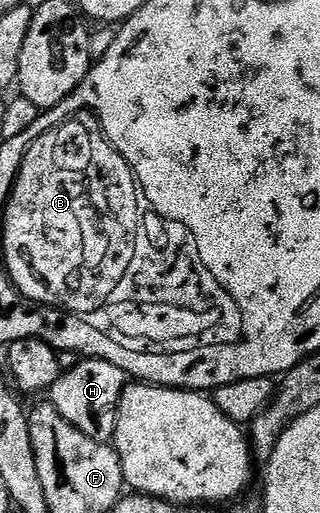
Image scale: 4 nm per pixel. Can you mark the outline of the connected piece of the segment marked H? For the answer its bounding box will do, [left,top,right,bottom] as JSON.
[48,358,127,443]

